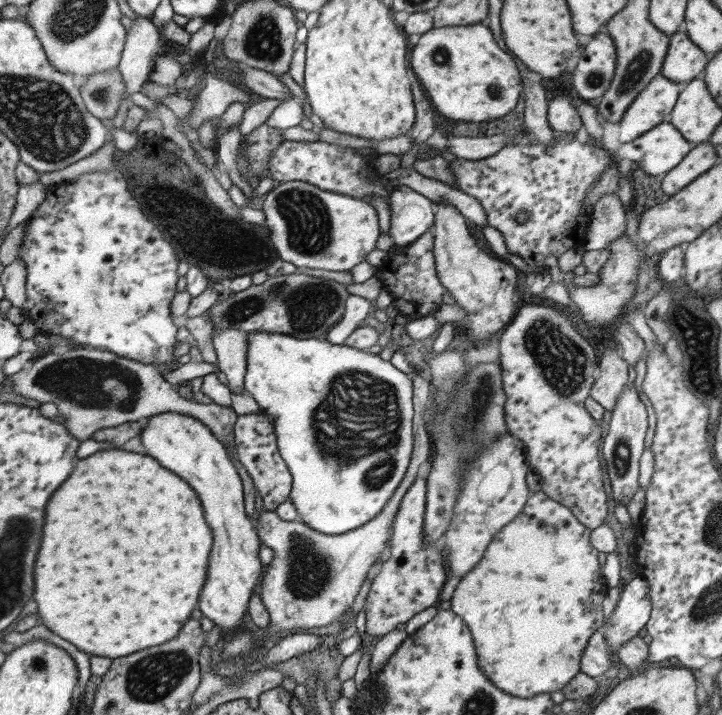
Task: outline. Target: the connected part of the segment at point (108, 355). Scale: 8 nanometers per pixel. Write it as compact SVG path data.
M85 347L39 355L8 377L3 374L2 380L10 381L12 392L23 398L40 404L53 402L58 415L64 418L62 425L68 435L79 443L100 428L145 420L162 412L176 412L200 420L223 446L229 442L234 449L232 430L237 414L230 406L185 400L153 365L120 357L111 351Z

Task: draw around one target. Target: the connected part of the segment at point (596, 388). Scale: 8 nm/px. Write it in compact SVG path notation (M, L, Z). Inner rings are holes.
M605 348L597 361L598 372L588 396L605 410L611 411L619 393L626 386L628 363L620 357L616 349L610 348Z

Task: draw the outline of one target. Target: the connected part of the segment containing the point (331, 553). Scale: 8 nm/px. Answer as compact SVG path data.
M399 348L393 352L389 363L403 373L413 372L411 399L413 450L404 477L377 515L365 524L343 534L324 535L309 528L305 523L281 519L274 513L274 510L261 509L256 522L256 533L259 541L273 553L273 560L269 566L265 566L262 580L259 582L261 603L267 610L270 620L263 640L267 640L269 634L278 634L291 628L315 626L319 628L333 620L339 620L353 603L373 562L377 559L382 559L382 561L387 559L386 553L389 550L387 537L400 500L415 480L415 472L419 470L419 464L423 464L429 454L429 440L427 440L425 426L421 422L421 414L424 412L424 403L428 395L428 382L411 369Z

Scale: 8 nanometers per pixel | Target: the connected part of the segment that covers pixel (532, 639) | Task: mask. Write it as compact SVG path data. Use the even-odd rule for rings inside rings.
M541 490L529 493L528 499L519 514L493 535L493 540L490 544L487 544L487 550L483 552L479 563L475 564L475 568L471 568L471 572L467 572L455 586L449 603L451 603L451 612L467 624L478 667L495 688L499 688L501 692L505 692L509 696L529 698L561 691L561 688L569 682L569 679L580 672L579 659L583 648L586 647L587 639L593 632L601 630L602 626L605 625L600 606L605 589L600 581L602 569L599 566L597 555L595 548L590 546L590 530L585 528L566 506L551 500Z

